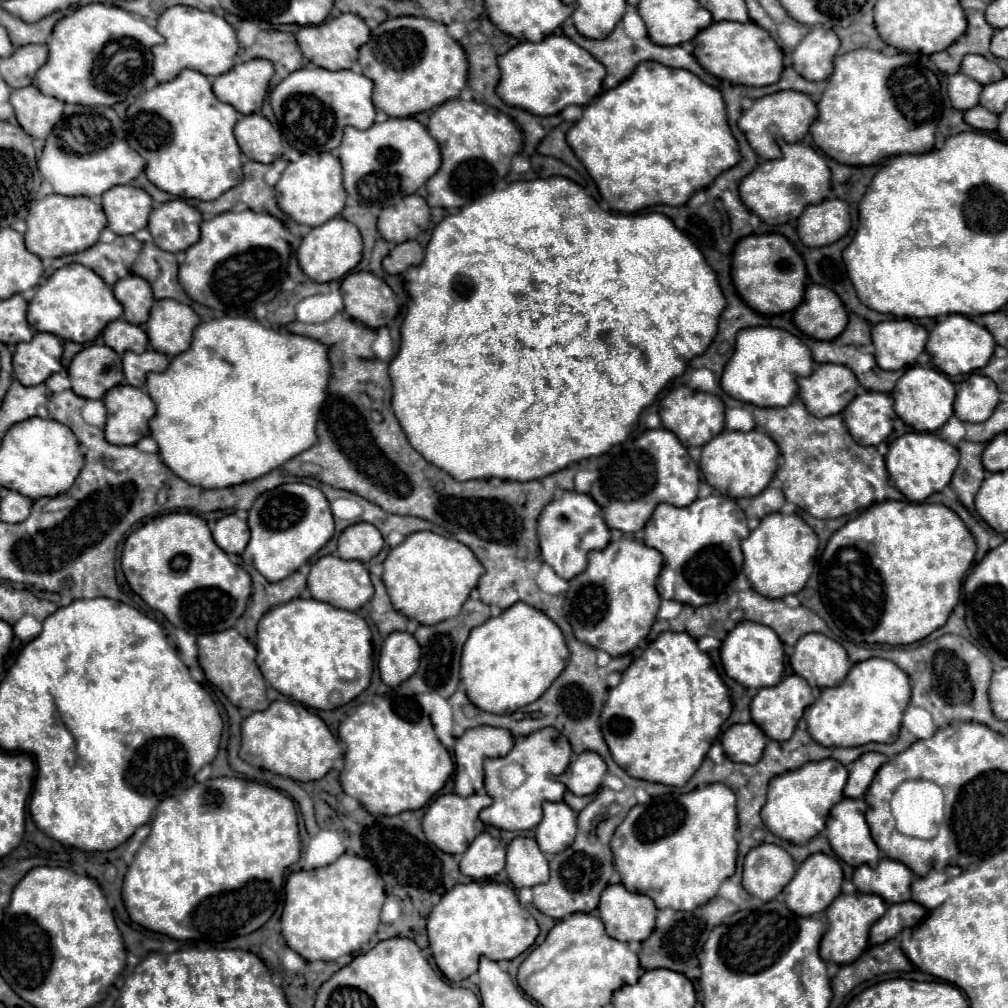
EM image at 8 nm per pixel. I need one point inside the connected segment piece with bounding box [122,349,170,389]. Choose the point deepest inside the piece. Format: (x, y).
(136, 367)

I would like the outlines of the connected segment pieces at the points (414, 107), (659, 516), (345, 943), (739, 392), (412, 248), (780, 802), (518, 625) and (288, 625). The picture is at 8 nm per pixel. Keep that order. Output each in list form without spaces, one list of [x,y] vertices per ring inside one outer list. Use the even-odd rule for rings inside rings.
[[[396,17],[380,23],[372,31],[372,39],[360,49],[358,61],[362,65],[362,73],[376,83],[376,109],[384,111],[388,117],[410,117],[448,99],[456,99],[468,77],[468,61],[462,45],[448,35],[446,25],[424,17]]]
[[[714,493],[682,509],[660,503],[644,527],[644,543],[658,549],[666,561],[656,583],[660,597],[692,607],[726,599],[732,591],[730,585],[742,571],[740,541],[749,534],[746,515],[732,497]]]
[[[342,855],[322,869],[290,873],[282,911],[282,937],[306,961],[336,961],[358,951],[376,933],[384,899],[384,879],[368,859],[358,855]]]
[[[750,327],[738,333],[734,355],[726,363],[720,383],[738,401],[758,407],[786,407],[798,391],[796,377],[808,373],[812,373],[812,353],[802,339],[778,327]]]
[[[406,241],[396,245],[388,257],[384,259],[384,269],[388,275],[400,275],[402,271],[406,271],[412,265],[420,265],[420,261],[424,259],[424,249],[420,247],[418,241]]]
[[[836,759],[810,761],[794,771],[774,777],[768,785],[768,801],[762,807],[762,821],[776,837],[794,845],[806,845],[812,837],[824,831],[828,809],[842,801],[842,789],[848,779],[848,769]]]
[[[514,603],[498,617],[474,627],[462,651],[460,677],[470,701],[488,713],[514,713],[536,701],[568,663],[568,647],[560,627],[542,611]]]
[[[292,599],[272,607],[258,623],[256,663],[264,679],[282,695],[288,695],[310,709],[336,709],[356,699],[372,679],[372,631],[368,623],[354,611],[336,609],[316,599]]]

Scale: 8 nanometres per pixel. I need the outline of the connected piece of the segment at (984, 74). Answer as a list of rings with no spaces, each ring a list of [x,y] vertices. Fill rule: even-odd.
[[[966,55],[964,61],[962,61],[960,71],[968,73],[968,77],[978,81],[980,85],[988,85],[988,83],[1000,81],[1004,77],[1002,69],[996,63],[982,57],[982,55]]]

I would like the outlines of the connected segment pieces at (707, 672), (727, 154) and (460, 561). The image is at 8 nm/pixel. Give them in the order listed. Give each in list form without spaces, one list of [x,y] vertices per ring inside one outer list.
[[[666,631],[660,633],[638,659],[632,661],[632,665],[622,673],[620,683],[610,689],[610,697],[600,715],[600,727],[612,759],[630,777],[682,787],[702,765],[710,745],[716,741],[720,727],[730,717],[730,713],[732,703],[728,689],[712,665],[708,653],[700,651],[696,639],[692,639],[688,633]]]
[[[656,61],[640,63],[618,87],[586,105],[582,119],[566,133],[566,141],[596,181],[602,199],[616,213],[636,213],[654,205],[680,207],[742,159],[728,127],[722,93],[686,69],[668,69]]]
[[[432,531],[408,535],[388,553],[382,567],[382,581],[394,609],[422,625],[436,625],[444,619],[456,617],[470,591],[476,587],[480,575],[484,573],[482,563],[464,543]]]

